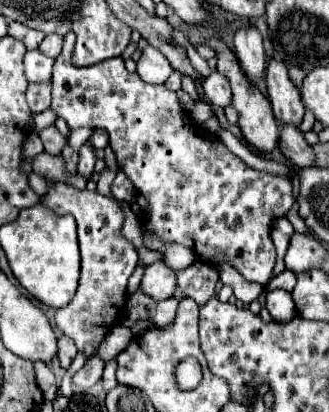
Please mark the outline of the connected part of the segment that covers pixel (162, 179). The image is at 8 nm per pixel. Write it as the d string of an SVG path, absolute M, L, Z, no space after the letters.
M75 32L65 34L63 50L53 66L53 100L51 110L57 118L63 118L71 130L91 128L105 130L109 134L109 146L117 156L119 168L133 182L137 194L147 198L149 212L141 218L145 234L155 234L163 244L187 246L197 262L229 264L249 282L267 284L273 276L275 246L271 240L271 224L291 210L293 184L287 176L259 172L247 166L235 156L221 138L205 134L203 128L189 118L179 106L177 94L161 84L145 84L137 72L125 68L121 56L109 58L87 70L77 70L71 64L71 52L75 46Z

